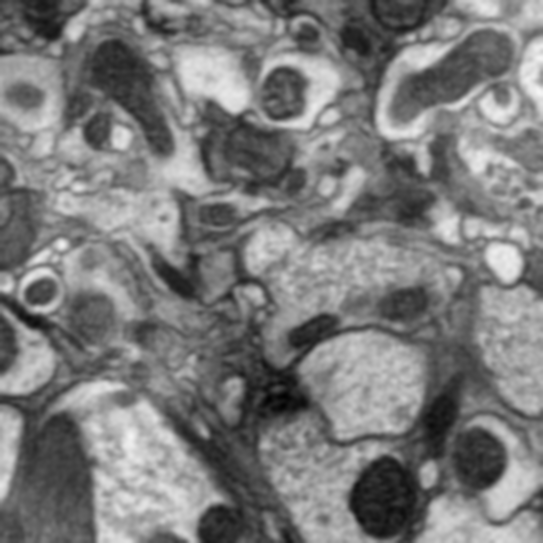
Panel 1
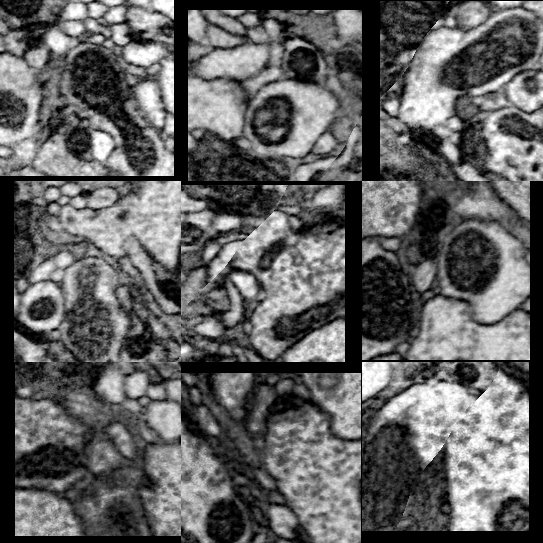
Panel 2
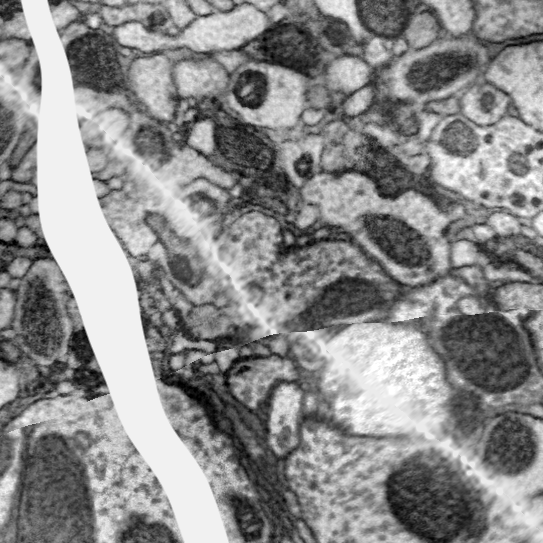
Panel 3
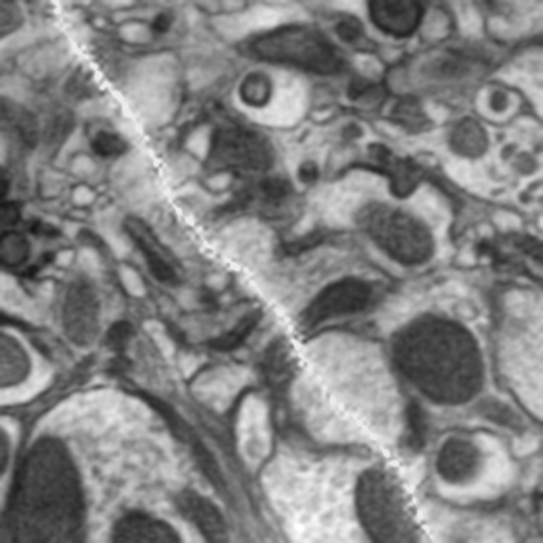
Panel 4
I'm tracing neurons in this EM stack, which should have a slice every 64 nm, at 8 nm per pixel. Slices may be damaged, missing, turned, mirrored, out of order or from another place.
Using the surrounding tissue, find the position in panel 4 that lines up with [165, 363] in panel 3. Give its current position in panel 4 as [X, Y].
[158, 367]

